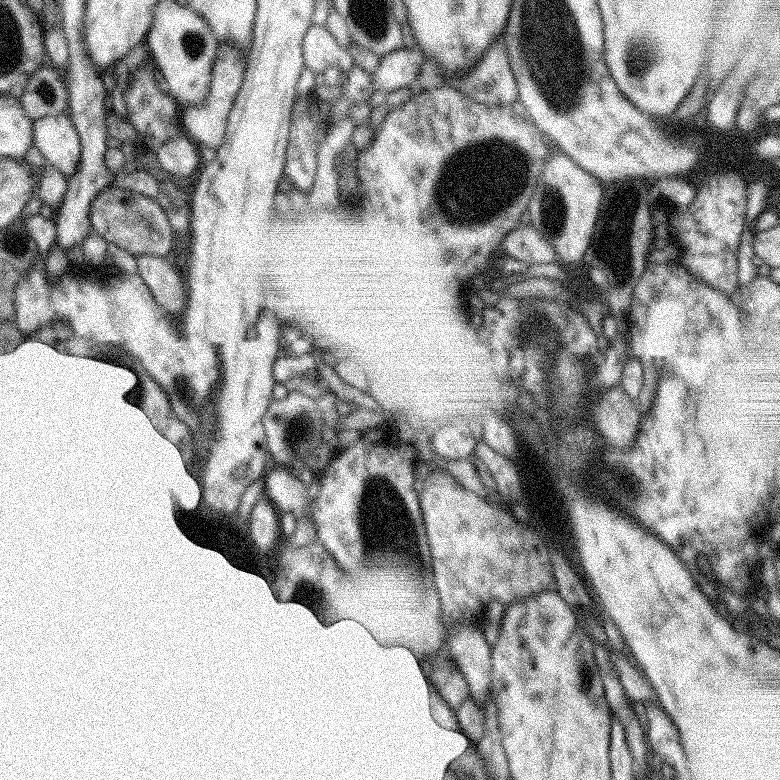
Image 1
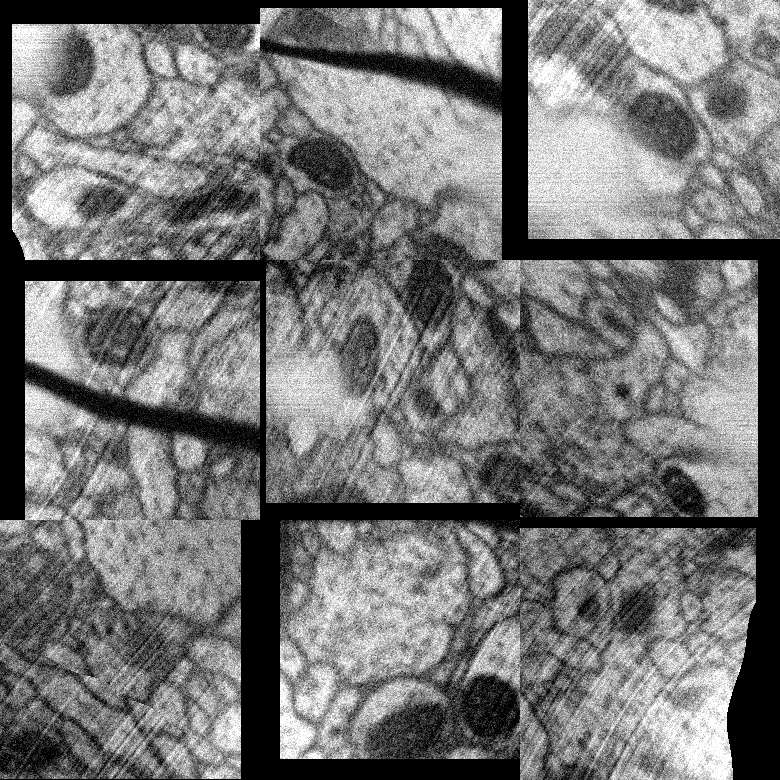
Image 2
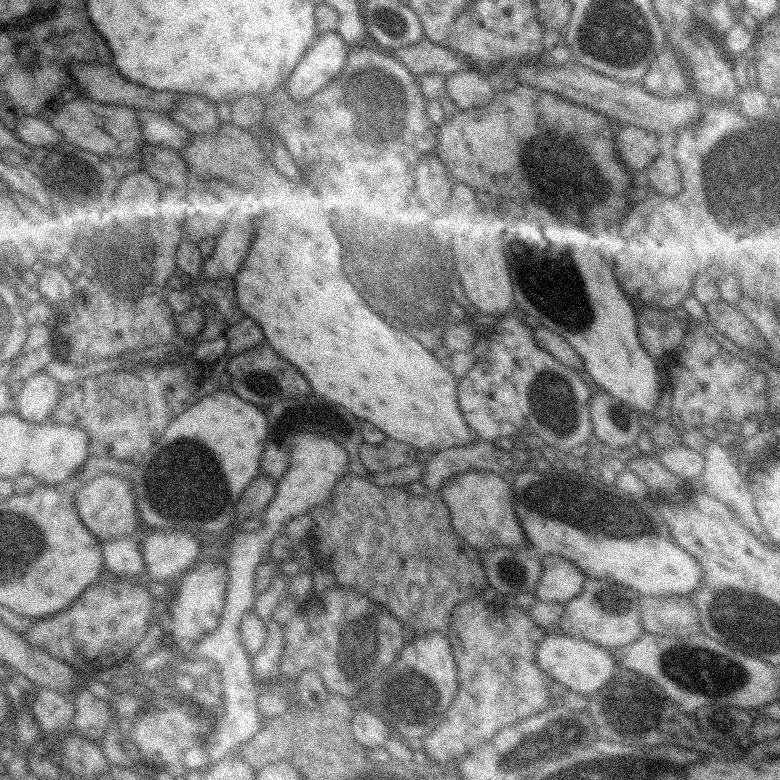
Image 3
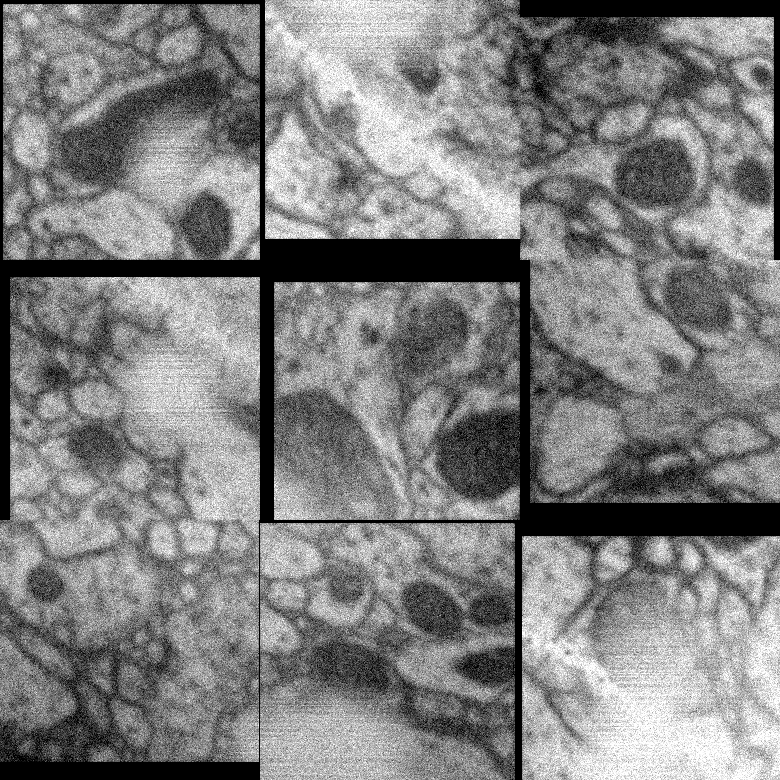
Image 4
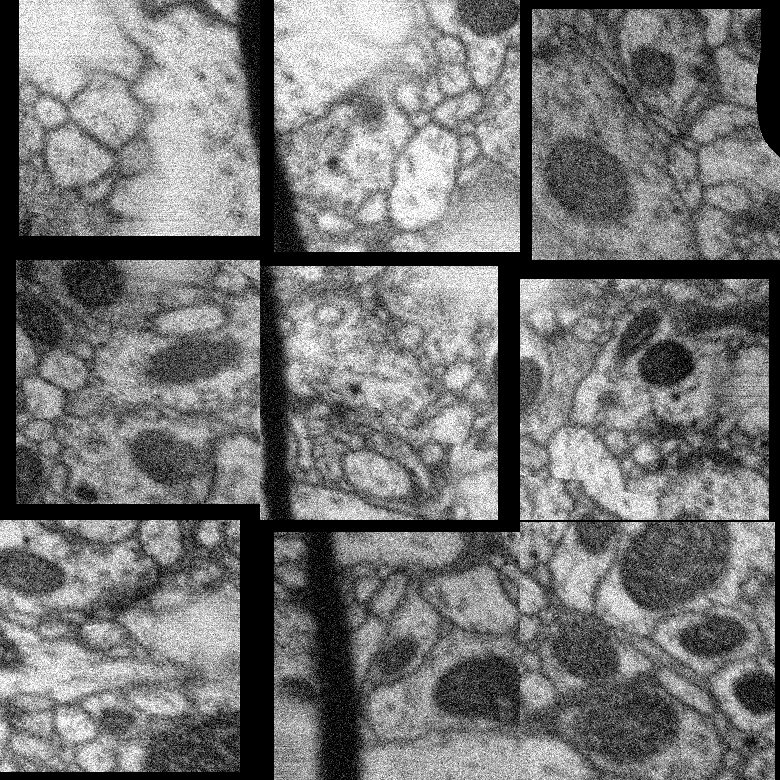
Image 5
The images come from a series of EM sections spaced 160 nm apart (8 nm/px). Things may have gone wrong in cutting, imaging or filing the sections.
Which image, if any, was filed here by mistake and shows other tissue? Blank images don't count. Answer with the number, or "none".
1

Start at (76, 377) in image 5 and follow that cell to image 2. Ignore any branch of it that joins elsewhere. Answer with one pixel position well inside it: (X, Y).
(316, 690)

